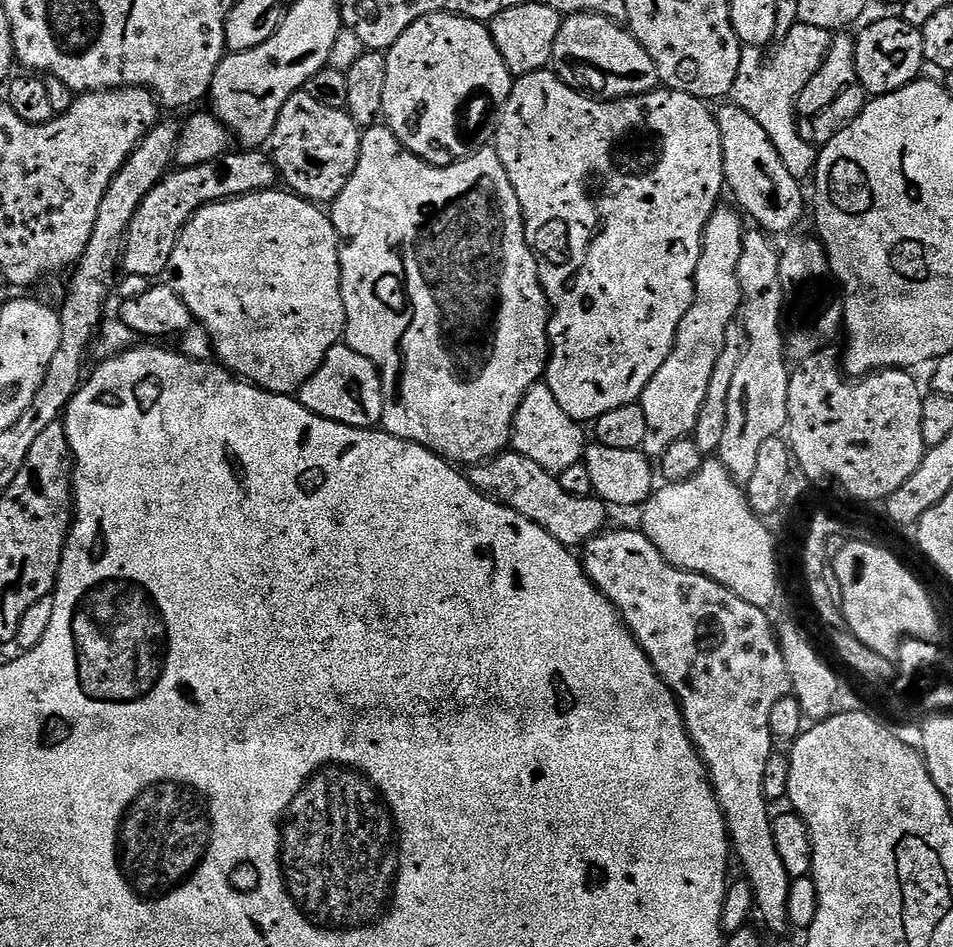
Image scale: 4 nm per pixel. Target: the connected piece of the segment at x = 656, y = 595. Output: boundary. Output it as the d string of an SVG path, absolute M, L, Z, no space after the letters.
M605 530L583 545L584 572L592 579L595 588L616 607L621 620L642 646L664 685L675 694L688 736L708 769L712 789L728 823L731 851L735 859L736 856L740 859L745 872L743 875L752 888L756 899L755 911L770 931L789 931L788 903L793 877L788 875L786 866L782 866L778 846L774 846L774 816L768 813L770 801L762 790L766 762L774 751L770 710L774 710L774 702L782 702L782 698L792 692L790 670L786 670L777 629L774 624L772 628L772 620L765 609L742 602L738 594L702 574L687 572L666 562L664 555L646 539L643 531L612 531Z

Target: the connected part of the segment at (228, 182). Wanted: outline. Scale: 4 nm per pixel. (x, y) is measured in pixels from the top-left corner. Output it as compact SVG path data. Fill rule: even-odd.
M229 151L220 159L206 162L202 166L169 171L168 175L154 186L154 190L146 194L142 206L138 206L138 214L134 214L130 222L127 236L124 237L122 268L127 275L163 277L168 271L170 254L174 254L174 246L182 230L199 208L216 204L220 200L235 200L237 196L248 196L251 192L267 192L277 187L276 165L265 153L263 156L263 151L239 151Z

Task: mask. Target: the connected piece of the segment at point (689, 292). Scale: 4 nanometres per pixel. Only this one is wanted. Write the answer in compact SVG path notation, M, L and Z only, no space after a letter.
M552 70L526 74L512 85L512 93L496 132L494 147L510 178L510 186L514 186L514 194L518 194L518 202L524 215L526 242L536 259L540 285L548 295L550 355L546 383L558 406L562 406L566 414L578 421L594 422L602 414L606 414L606 410L618 410L618 406L637 403L650 378L654 378L662 362L670 358L678 326L682 318L686 318L686 310L690 310L696 293L696 271L704 245L706 222L721 203L720 191L723 193L726 188L722 138L713 109L708 108L711 107L696 96L673 92L663 86L641 96L622 96L619 100L593 98L565 84Z

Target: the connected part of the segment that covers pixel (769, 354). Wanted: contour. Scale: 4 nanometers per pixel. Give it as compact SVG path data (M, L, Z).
M763 230L745 231L744 241L742 242L742 258L738 258L738 270L736 277L740 283L740 310L738 313L738 324L744 327L743 335L746 337L744 353L742 354L742 362L738 362L738 371L734 374L730 385L730 399L726 402L726 431L722 437L722 446L718 453L718 459L722 466L726 466L726 470L732 475L732 481L741 486L746 486L750 482L751 476L754 475L754 469L758 463L758 450L762 450L762 445L770 442L770 438L780 436L788 426L788 377L790 375L790 364L784 361L784 344L786 348L786 336L784 340L784 320L786 324L786 301L784 299L784 291L782 290L782 282L778 274L778 262L780 261L780 252L778 248L772 245L773 237Z

